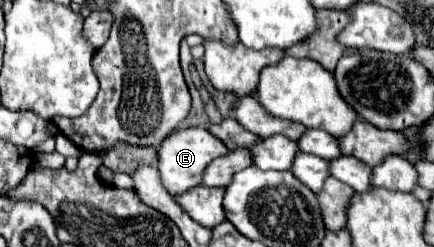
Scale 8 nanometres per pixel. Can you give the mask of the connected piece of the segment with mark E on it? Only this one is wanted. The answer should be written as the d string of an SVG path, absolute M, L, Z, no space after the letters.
M186 128L186 130L176 130L172 132L164 142L162 146L158 148L158 170L162 174L162 184L166 186L166 190L174 196L178 194L184 194L186 190L194 188L194 186L200 186L202 182L202 174L206 170L206 166L222 156L222 154L228 154L230 150L216 138L212 136L206 128Z

